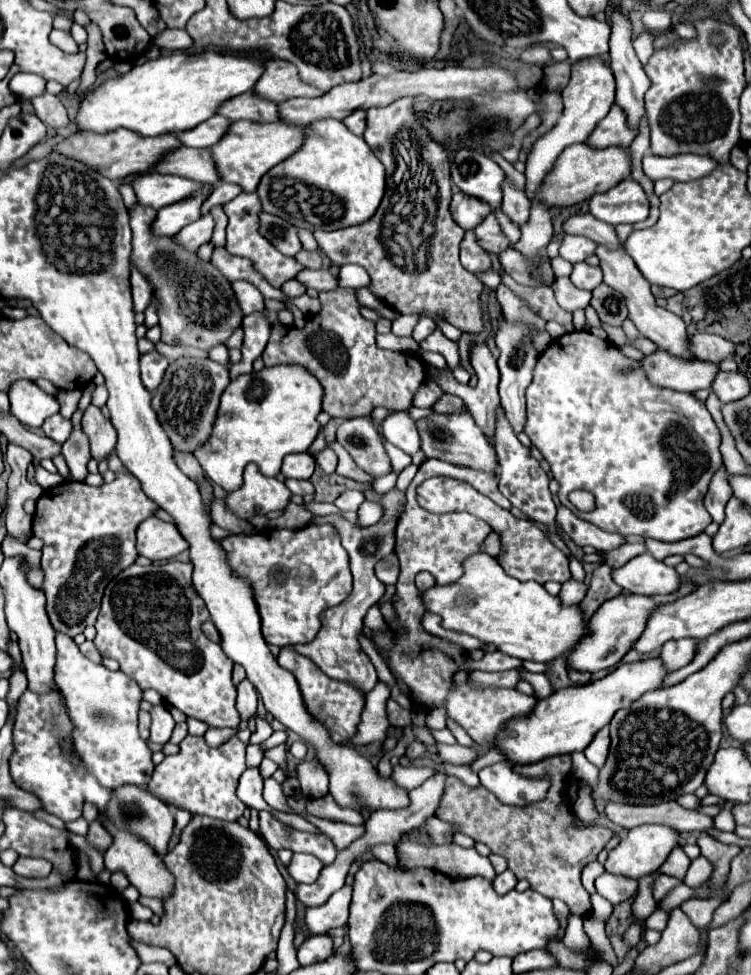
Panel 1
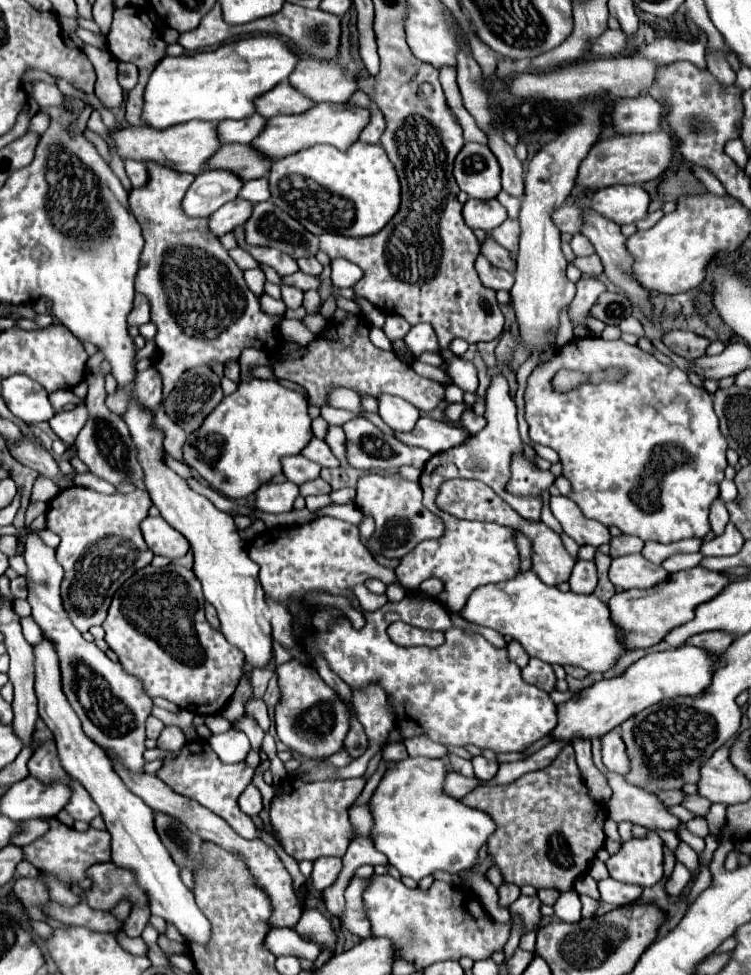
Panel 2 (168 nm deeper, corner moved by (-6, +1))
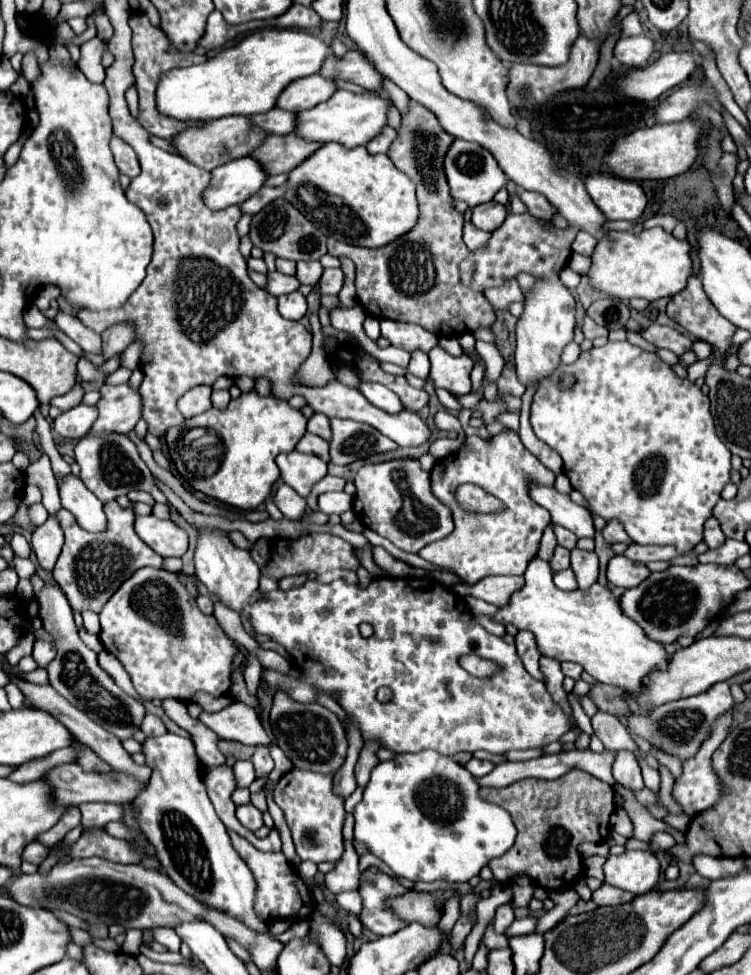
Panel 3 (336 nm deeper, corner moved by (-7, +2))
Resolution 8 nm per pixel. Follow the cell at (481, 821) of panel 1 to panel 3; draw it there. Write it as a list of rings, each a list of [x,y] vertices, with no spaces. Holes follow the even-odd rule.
[[[569,770],[557,780],[523,778],[505,788],[481,788],[479,796],[505,808],[517,828],[517,840],[507,854],[493,858],[489,868],[497,882],[529,876],[545,890],[571,888],[583,874],[579,844],[603,842],[609,834],[609,816],[615,810],[613,788],[583,770]]]

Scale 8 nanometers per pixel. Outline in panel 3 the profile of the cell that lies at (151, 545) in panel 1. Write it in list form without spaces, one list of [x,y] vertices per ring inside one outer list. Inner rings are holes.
[[[137,516],[135,532],[159,556],[183,556],[187,550],[187,534],[173,520],[159,520],[157,516]]]

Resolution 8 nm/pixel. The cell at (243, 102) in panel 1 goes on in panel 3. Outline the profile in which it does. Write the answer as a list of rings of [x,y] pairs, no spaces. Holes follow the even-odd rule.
[[[319,74],[299,78],[291,82],[277,98],[275,108],[287,110],[287,112],[299,112],[309,110],[325,100],[329,100],[335,92],[335,84],[329,80],[323,80]]]

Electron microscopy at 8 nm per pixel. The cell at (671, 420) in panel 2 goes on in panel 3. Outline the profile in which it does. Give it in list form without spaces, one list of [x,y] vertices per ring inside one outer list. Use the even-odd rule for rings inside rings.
[[[607,342],[601,348],[591,348],[587,352],[581,352],[577,362],[573,362],[569,366],[561,364],[539,384],[539,388],[533,396],[533,404],[531,404],[531,426],[533,426],[535,436],[539,440],[543,440],[549,448],[553,448],[563,458],[563,472],[571,480],[571,486],[585,496],[587,510],[591,514],[605,518],[607,522],[619,520],[635,544],[657,544],[657,546],[671,544],[677,550],[683,550],[683,554],[687,554],[703,540],[703,524],[711,516],[715,504],[721,498],[721,490],[729,482],[731,452],[727,450],[727,446],[719,440],[719,436],[715,432],[715,422],[713,422],[713,416],[709,410],[709,398],[701,392],[701,388],[697,384],[689,382],[687,378],[675,376],[675,372],[669,368],[669,364],[665,364],[655,352],[647,352],[629,342]],[[563,372],[569,372],[577,378],[577,382],[571,390],[559,390],[559,386],[557,386],[557,380]]]

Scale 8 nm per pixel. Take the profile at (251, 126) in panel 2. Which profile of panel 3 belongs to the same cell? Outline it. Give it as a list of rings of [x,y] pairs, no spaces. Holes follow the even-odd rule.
[[[273,108],[265,114],[249,116],[249,122],[259,126],[261,130],[265,130],[267,134],[289,134],[289,132],[293,132],[293,126],[295,126],[295,114]]]

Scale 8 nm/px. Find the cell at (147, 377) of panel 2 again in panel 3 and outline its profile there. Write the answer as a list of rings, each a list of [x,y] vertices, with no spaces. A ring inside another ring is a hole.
[[[103,384],[101,386],[101,400],[97,402],[99,418],[91,432],[119,432],[127,434],[135,428],[135,424],[143,416],[143,398],[137,388],[129,384]]]

